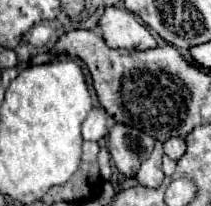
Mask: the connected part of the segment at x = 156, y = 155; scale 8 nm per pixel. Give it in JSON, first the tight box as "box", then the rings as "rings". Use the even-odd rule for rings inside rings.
{"box":[133,142,163,188],"rings":[[[157,142],[151,156],[141,164],[139,172],[133,176],[137,184],[145,188],[157,188],[163,182],[163,170],[161,170],[161,156],[163,156],[163,144]]]}

